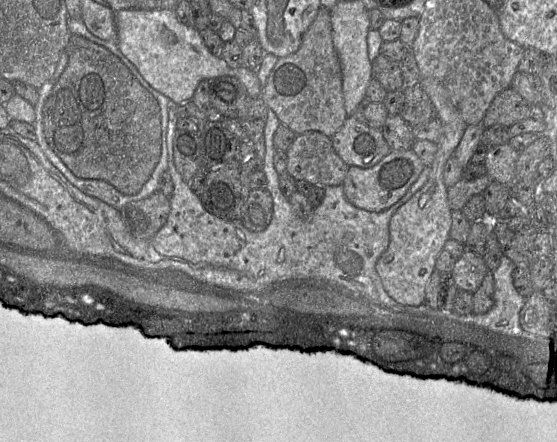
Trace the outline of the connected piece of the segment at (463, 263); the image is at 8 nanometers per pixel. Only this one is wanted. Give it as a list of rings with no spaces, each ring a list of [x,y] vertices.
[[[465,250],[456,261],[451,275],[459,291],[474,293],[488,272],[482,256]]]

